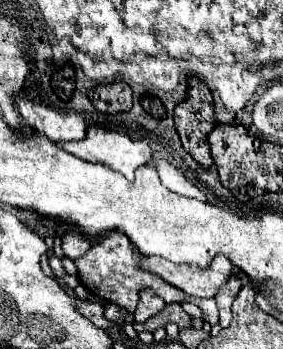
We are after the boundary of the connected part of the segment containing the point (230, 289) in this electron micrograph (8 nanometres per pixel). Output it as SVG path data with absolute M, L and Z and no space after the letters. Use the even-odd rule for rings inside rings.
M231 276L227 280L227 284L215 296L215 302L219 306L219 326L221 328L227 328L231 322L231 304L233 304L239 288L241 288L241 280L237 276Z

